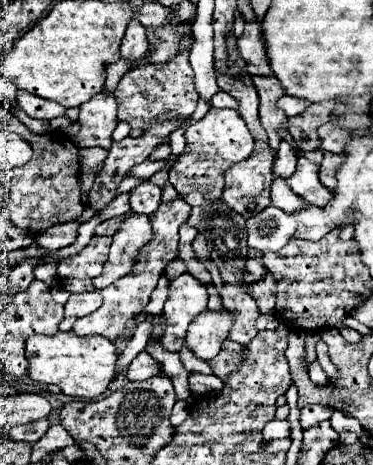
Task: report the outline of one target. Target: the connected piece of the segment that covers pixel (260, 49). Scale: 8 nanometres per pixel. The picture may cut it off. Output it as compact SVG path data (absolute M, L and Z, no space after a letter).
M246 24L244 36L238 40L238 50L246 62L244 72L250 76L274 76L270 70L270 60L266 58L266 44L262 38L260 24Z

